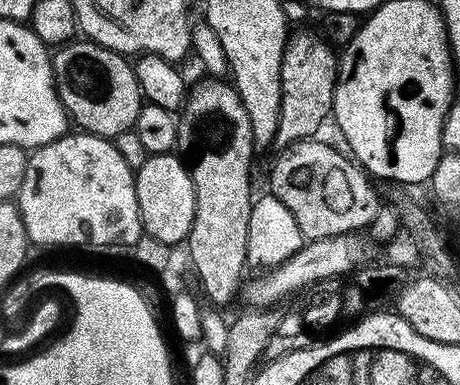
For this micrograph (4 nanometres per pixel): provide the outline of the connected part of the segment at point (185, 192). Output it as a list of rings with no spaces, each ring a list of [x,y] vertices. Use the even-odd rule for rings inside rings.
[[[156,158],[151,161],[139,173],[136,186],[136,201],[140,211],[140,221],[142,230],[147,239],[158,242],[166,246],[169,250],[176,248],[187,249],[191,245],[194,230],[198,224],[198,210],[200,209],[200,198],[196,194],[196,188],[192,184],[192,179],[188,177],[188,169],[176,158]]]

